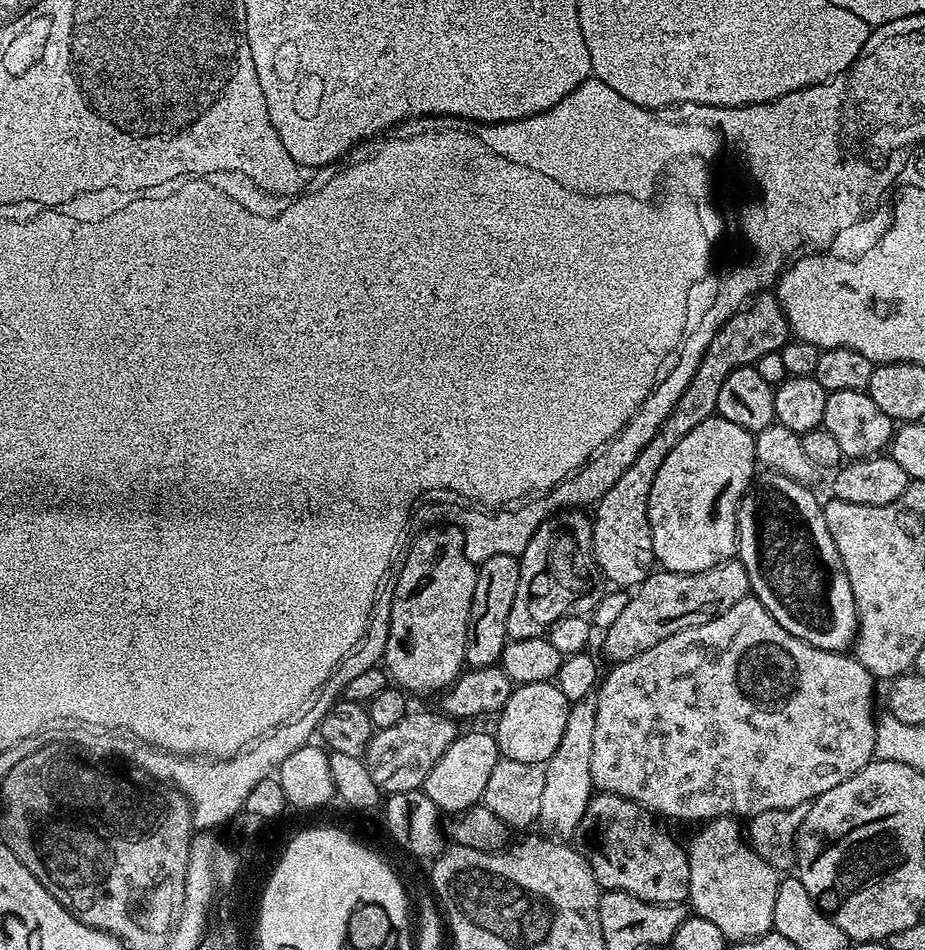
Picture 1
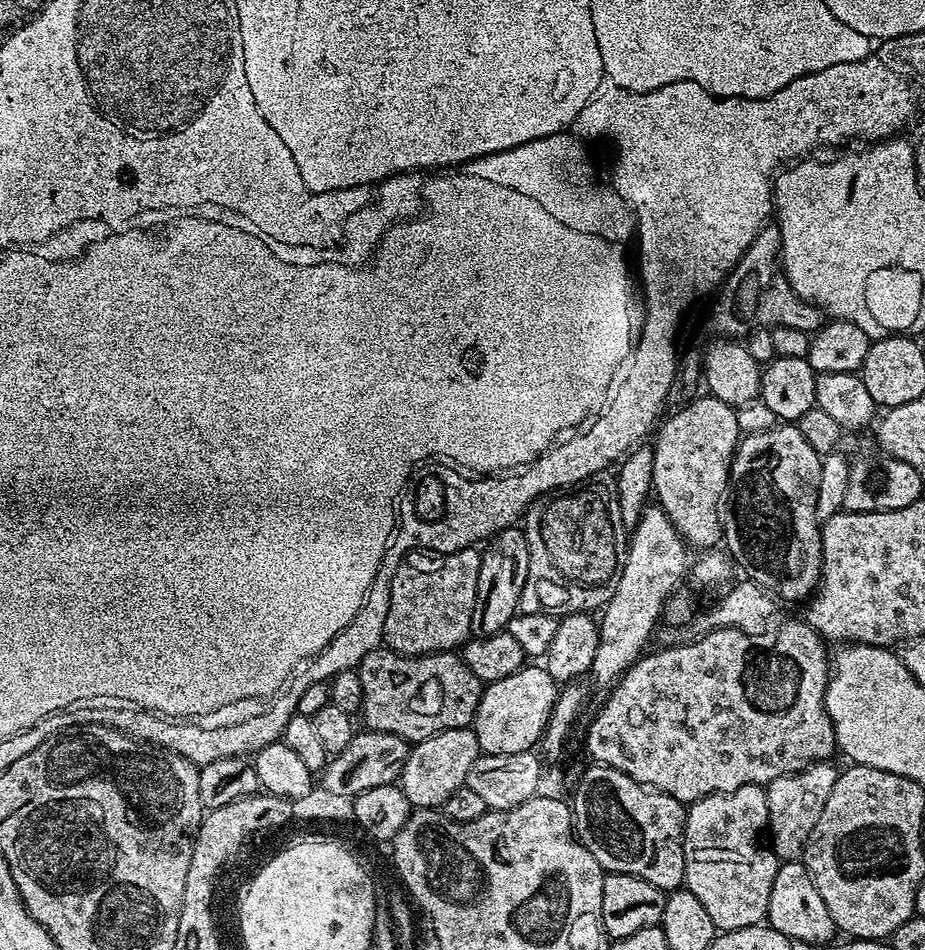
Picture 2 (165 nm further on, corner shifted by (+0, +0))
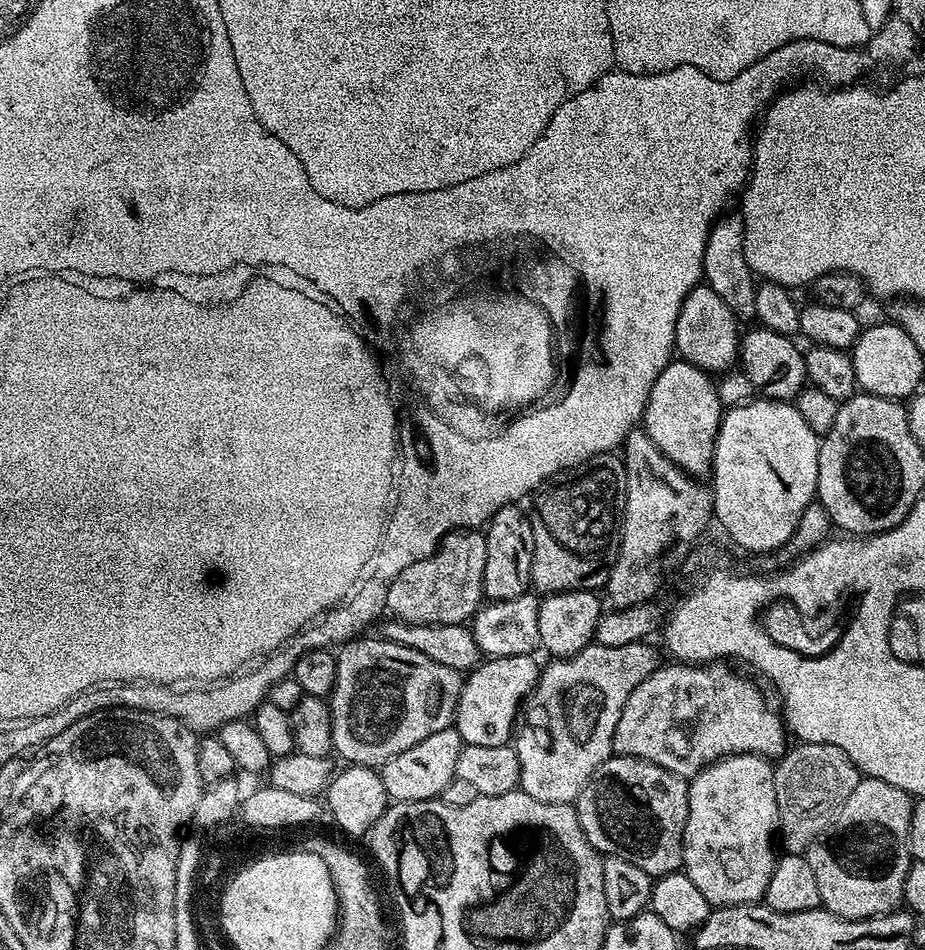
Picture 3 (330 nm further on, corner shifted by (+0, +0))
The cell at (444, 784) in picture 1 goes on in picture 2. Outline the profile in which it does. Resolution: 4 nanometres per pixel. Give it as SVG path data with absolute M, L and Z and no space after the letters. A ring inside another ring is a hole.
M471 727L447 728L425 740L415 741L411 745L406 762L400 771L398 786L412 803L413 809L439 809L454 794L454 790L468 783L470 766L481 755L478 738Z

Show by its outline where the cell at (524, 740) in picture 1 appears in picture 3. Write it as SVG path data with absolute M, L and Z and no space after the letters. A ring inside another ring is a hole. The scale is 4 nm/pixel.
M493 656L476 665L463 677L456 703L454 727L461 741L470 746L502 746L513 739L521 704L540 677L537 657Z

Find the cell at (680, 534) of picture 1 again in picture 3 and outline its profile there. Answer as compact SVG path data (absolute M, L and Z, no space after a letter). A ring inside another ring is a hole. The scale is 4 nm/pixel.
M679 358L669 362L652 383L642 417L642 431L684 472L704 478L712 471L716 432L720 428L722 405L709 373Z

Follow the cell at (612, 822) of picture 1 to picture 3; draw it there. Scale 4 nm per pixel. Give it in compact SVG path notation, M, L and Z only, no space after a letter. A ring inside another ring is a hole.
M615 754L601 762L577 794L574 807L582 834L604 856L626 858L653 878L681 871L689 781L654 762Z

